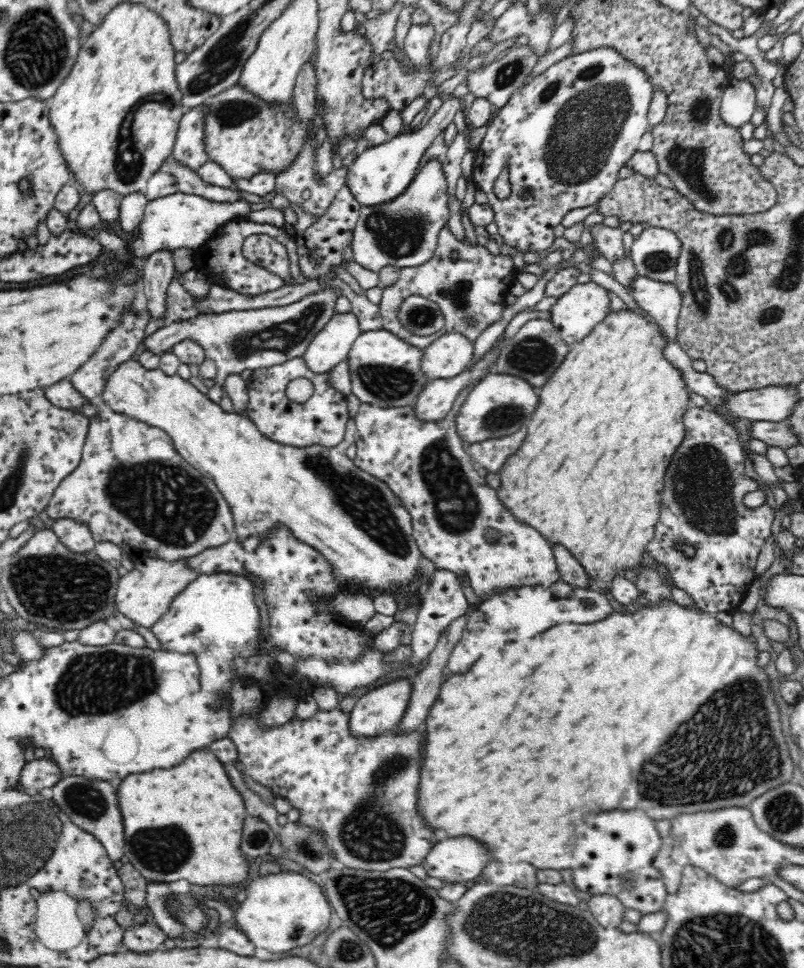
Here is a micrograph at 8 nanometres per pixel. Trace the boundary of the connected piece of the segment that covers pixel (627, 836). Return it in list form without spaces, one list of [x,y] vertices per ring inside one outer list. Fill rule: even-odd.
[[[610,810],[596,814],[592,824],[584,824],[584,834],[574,840],[574,852],[571,857],[572,884],[580,891],[592,895],[610,895],[616,897],[624,908],[637,910],[642,915],[662,910],[666,896],[669,893],[661,872],[653,865],[656,853],[664,841],[656,831],[654,821],[642,810]],[[622,878],[633,878],[631,889],[622,887]]]

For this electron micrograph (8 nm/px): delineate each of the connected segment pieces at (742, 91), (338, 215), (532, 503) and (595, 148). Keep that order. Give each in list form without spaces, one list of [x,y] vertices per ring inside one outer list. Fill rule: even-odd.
[[[736,77],[730,81],[730,86],[724,90],[720,102],[720,117],[726,125],[740,129],[750,122],[750,117],[755,112],[756,93],[754,87],[744,80]]]
[[[345,184],[338,191],[338,195],[334,198],[327,212],[318,217],[318,221],[304,230],[304,233],[294,238],[296,253],[299,257],[299,268],[304,279],[330,277],[334,268],[345,265],[344,248],[352,244],[353,231],[361,208],[361,205],[350,193],[348,185]]]
[[[629,309],[612,311],[605,319],[597,324],[580,342],[571,344],[569,352],[556,372],[550,376],[544,386],[537,390],[538,402],[532,412],[532,418],[527,422],[526,436],[520,448],[512,456],[508,456],[506,462],[498,468],[500,486],[496,488],[498,501],[510,511],[510,515],[532,529],[536,529],[553,548],[554,545],[562,545],[568,549],[578,563],[584,567],[584,573],[588,578],[608,585],[618,575],[624,575],[629,570],[638,570],[644,563],[645,546],[654,536],[656,522],[660,518],[661,492],[668,464],[672,461],[672,454],[684,440],[684,423],[682,422],[685,412],[688,410],[688,387],[680,375],[680,371],[674,369],[668,359],[662,357],[662,348],[667,345],[659,334],[658,323],[648,323],[636,312]]]
[[[606,47],[567,56],[518,89],[487,125],[480,145],[473,150],[470,176],[476,190],[488,197],[503,244],[526,254],[546,251],[555,241],[553,230],[566,214],[604,198],[616,184],[620,168],[638,150],[642,134],[650,131],[646,114],[651,98],[652,83],[646,71]],[[501,175],[509,178],[512,192],[502,200],[492,191],[494,180]]]

